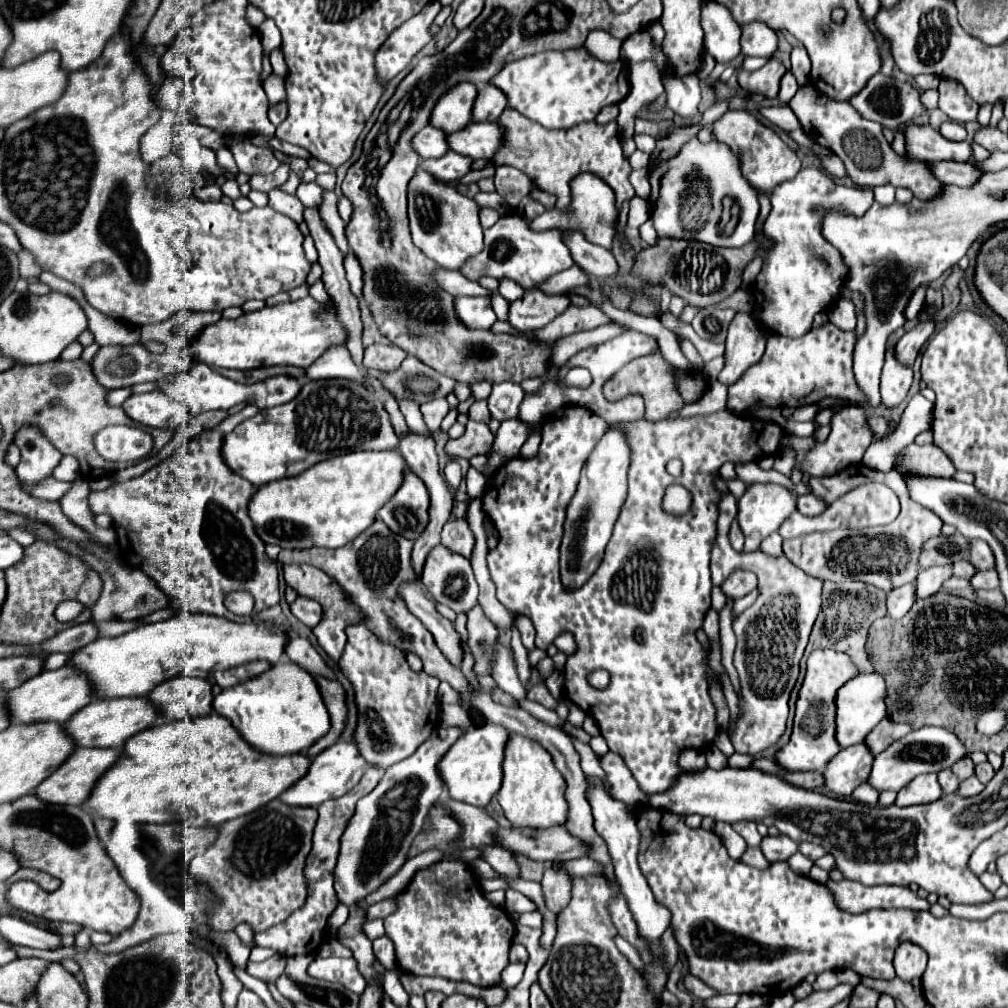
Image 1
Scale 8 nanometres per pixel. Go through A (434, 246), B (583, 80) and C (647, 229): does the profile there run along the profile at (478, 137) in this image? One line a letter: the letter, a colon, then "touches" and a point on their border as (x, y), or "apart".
A: apart
B: apart
C: apart

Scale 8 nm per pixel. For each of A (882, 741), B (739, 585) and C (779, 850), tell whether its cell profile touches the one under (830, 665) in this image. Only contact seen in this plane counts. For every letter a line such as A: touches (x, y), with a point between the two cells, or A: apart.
A: apart
B: apart
C: apart

